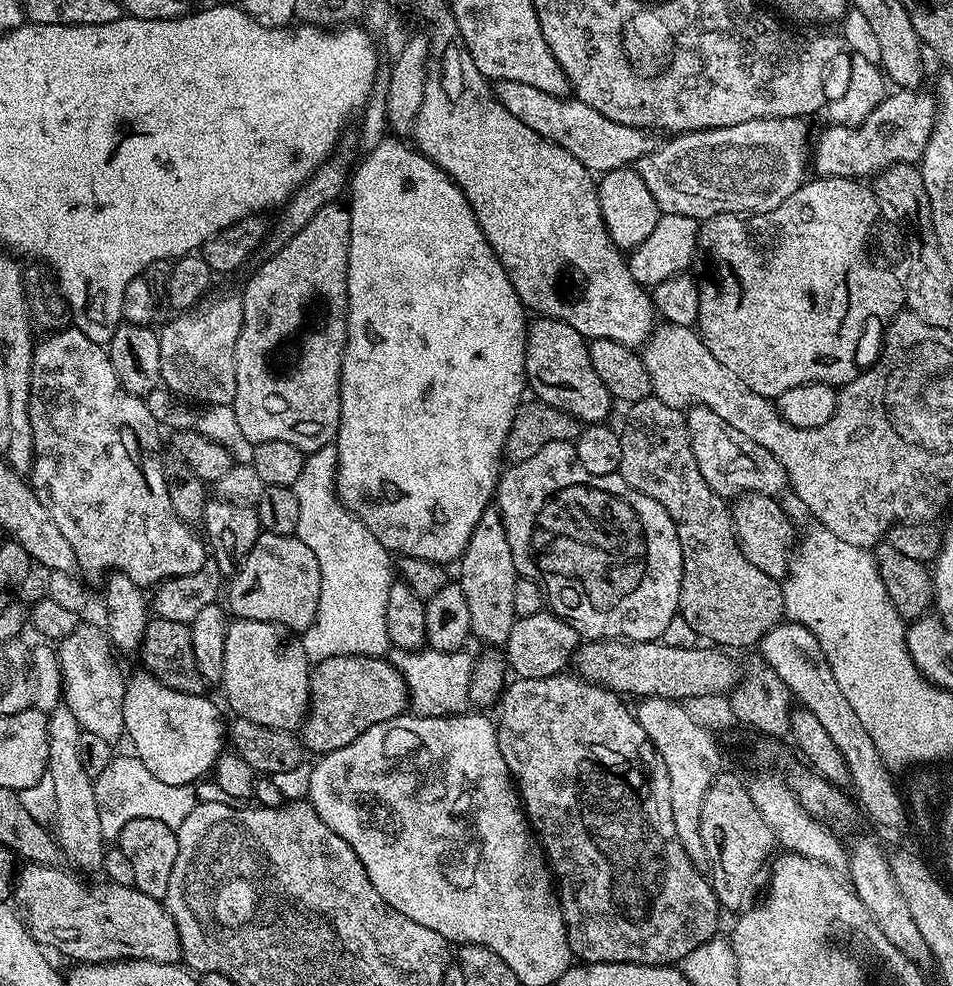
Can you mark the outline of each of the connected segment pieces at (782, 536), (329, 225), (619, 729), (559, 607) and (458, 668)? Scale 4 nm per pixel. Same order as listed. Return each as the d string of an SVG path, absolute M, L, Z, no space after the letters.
M746 492L742 496L735 497L730 511L732 527L736 530L736 540L740 544L746 562L750 562L750 566L758 566L758 570L762 570L762 574L770 574L770 578L783 581L784 577L788 575L794 543L798 538L798 532L792 529L791 518L784 513L785 505L773 496Z
M337 202L322 206L290 242L275 249L272 257L253 274L248 280L248 285L242 291L244 302L244 329L238 334L238 342L234 350L236 363L236 389L231 406L236 412L238 426L242 434L254 446L262 442L290 442L290 446L298 446L305 454L318 450L322 446L333 443L336 431L340 428L340 371L344 347L348 337L348 251L350 250L350 214L343 203Z
M561 674L558 676L547 676L546 678L526 678L525 680L519 678L513 679L511 683L505 687L502 697L498 702L498 709L500 708L500 720L498 719L498 723L496 724L498 750L502 750L502 758L506 758L508 773L512 775L513 781L518 789L520 803L524 805L524 815L527 816L529 825L540 847L544 849L544 858L548 862L549 869L554 877L554 888L560 898L560 909L564 915L564 921L566 921L568 945L570 946L573 957L575 957L577 961L586 964L663 964L665 966L672 966L677 962L684 961L686 954L690 954L690 950L698 950L698 946L702 946L702 942L706 942L712 936L717 935L719 928L716 927L720 924L722 905L716 901L716 895L705 873L703 876L703 874L696 869L699 867L697 867L686 854L686 850L678 838L678 830L674 830L674 814L670 810L670 778L666 774L666 762L662 762L662 758L658 754L656 747L650 742L646 730L642 730L642 726L636 721L633 709L631 707L627 708L623 702L625 703L621 693L611 692L608 688L591 684L589 680L582 680L575 674Z
M550 442L526 462L511 465L496 485L494 504L504 519L517 573L538 582L547 607L568 621L585 641L660 640L672 619L677 619L684 563L670 514L654 498L634 490L619 474L590 474L578 462L575 443Z
M417 650L415 652L391 653L390 659L402 674L408 686L410 708L417 716L458 716L467 713L470 708L468 695L472 681L473 657L467 656L467 651L434 652Z

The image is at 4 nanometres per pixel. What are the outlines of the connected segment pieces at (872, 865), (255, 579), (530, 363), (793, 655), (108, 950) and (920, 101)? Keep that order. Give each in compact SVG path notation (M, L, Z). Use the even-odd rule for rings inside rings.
M864 836L861 840L850 844L850 851L846 856L846 872L852 875L850 887L856 893L858 899L864 903L866 910L878 922L882 934L890 938L890 942L901 952L907 960L921 962L928 960L930 953L926 942L922 942L922 934L918 934L918 926L914 926L914 917L910 915L910 909L898 890L898 882L894 882L892 866L889 857L871 840Z
M261 531L258 542L239 561L240 569L232 580L232 585L227 585L228 604L226 608L233 617L242 620L261 620L262 622L274 622L284 628L303 630L309 628L316 620L316 611L320 601L320 571L318 570L318 558L314 558L314 550L306 546L306 542L294 536L279 536Z
M540 316L528 324L528 339L524 341L524 374L527 387L535 399L570 414L581 425L599 424L609 419L614 401L602 386L602 378L594 370L588 353L589 341L574 326Z
M781 622L771 628L758 643L763 663L768 664L782 682L791 690L793 697L803 707L812 711L818 722L826 726L826 734L842 758L846 758L846 766L850 770L851 791L858 801L859 807L868 811L868 816L876 824L884 828L896 828L906 820L906 800L902 792L896 789L892 781L889 765L880 756L878 746L874 746L874 738L866 734L866 726L862 726L858 714L854 714L854 706L846 702L846 694L842 694L842 686L834 679L834 670L830 670L830 662L826 662L826 654L822 654L822 646L818 646L818 638L806 630L806 626L791 622Z
M25 863L16 873L14 881L14 904L18 909L24 925L28 928L28 933L36 939L45 949L53 948L56 952L61 952L64 956L69 956L72 962L82 964L107 964L113 960L149 960L150 962L162 962L163 964L174 964L181 959L180 939L178 938L178 926L174 918L168 913L167 907L161 901L150 898L150 894L142 894L136 887L127 888L121 884L104 882L101 888L87 888L80 881L71 876L71 871L63 872L60 866L49 866L47 864Z
M896 90L893 91L893 96L892 93L885 95L884 101L856 128L828 126L828 129L814 140L815 175L872 178L891 164L919 161L936 125L937 99L931 91L924 91Z

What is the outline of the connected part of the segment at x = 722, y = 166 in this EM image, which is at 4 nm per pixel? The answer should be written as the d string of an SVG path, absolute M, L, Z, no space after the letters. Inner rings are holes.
M771 116L770 118L758 118L750 122L738 122L738 126L726 126L725 128L707 128L701 132L682 132L673 135L668 140L661 143L650 154L646 154L641 160L637 160L634 167L638 175L642 178L642 182L646 182L646 190L650 190L650 194L654 194L654 202L660 207L661 213L664 214L682 214L683 216L692 216L698 222L709 220L712 216L717 216L723 212L734 212L737 214L755 214L757 212L769 212L774 210L782 202L786 202L786 198L790 198L790 194L794 194L794 190L798 190L806 179L806 173L809 171L810 164L804 159L810 156L810 136L808 140L808 124L807 119L798 116Z

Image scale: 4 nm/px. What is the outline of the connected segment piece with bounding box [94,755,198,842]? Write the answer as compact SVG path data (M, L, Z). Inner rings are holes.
M117 755L102 770L100 776L95 777L96 801L102 818L102 834L105 841L117 839L126 826L126 822L134 822L134 818L154 818L158 822L166 822L166 826L178 829L182 822L186 822L190 810L198 802L198 796L192 784L170 785L160 782L150 771L146 770L142 762L133 756Z

